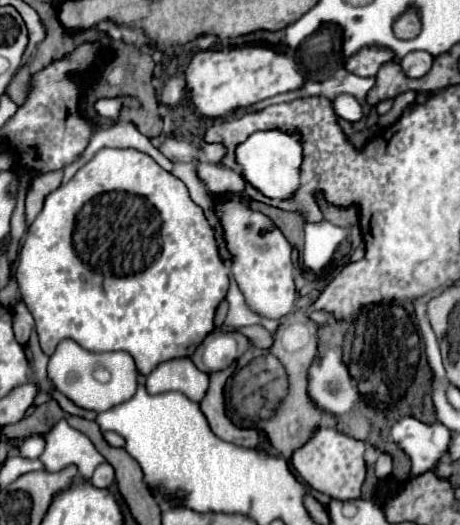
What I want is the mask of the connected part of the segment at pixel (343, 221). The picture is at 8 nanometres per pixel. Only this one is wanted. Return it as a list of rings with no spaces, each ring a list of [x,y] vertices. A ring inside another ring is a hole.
[[[316,193],[316,203],[320,205],[322,215],[332,221],[334,225],[340,227],[350,227],[358,223],[358,209],[356,207],[336,207],[336,205],[328,205],[322,197],[322,193]]]

